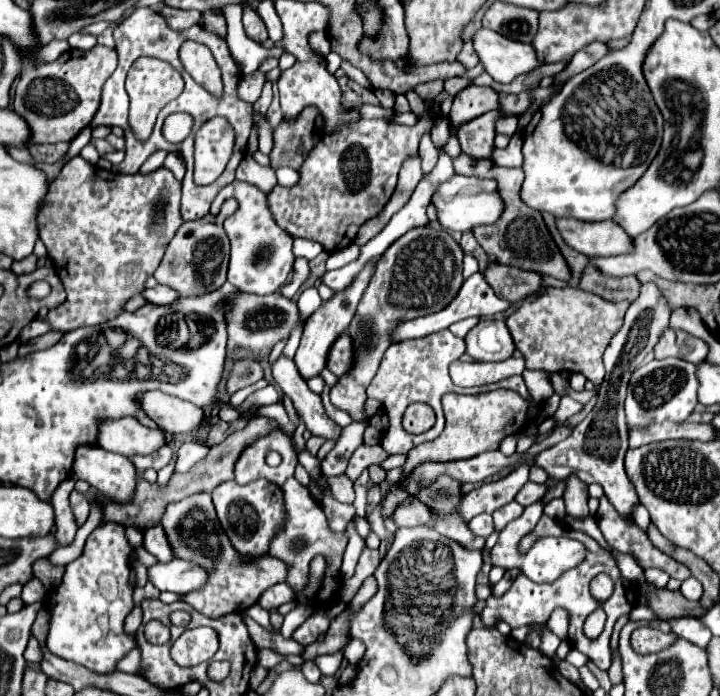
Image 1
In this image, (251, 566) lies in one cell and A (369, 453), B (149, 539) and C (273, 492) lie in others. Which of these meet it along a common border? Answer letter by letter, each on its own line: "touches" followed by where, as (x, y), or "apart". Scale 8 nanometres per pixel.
A: apart
B: touches (167, 540)
C: touches (228, 536)

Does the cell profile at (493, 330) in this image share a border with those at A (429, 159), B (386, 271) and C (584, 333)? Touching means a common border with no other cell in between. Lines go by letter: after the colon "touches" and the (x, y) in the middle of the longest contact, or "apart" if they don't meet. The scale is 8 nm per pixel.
A: apart
B: apart
C: touches (510, 335)

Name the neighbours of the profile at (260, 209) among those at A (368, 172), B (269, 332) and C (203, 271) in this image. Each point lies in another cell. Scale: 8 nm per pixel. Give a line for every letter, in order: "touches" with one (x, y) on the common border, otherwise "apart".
A: touches (275, 219)
B: touches (258, 293)
C: touches (229, 249)

